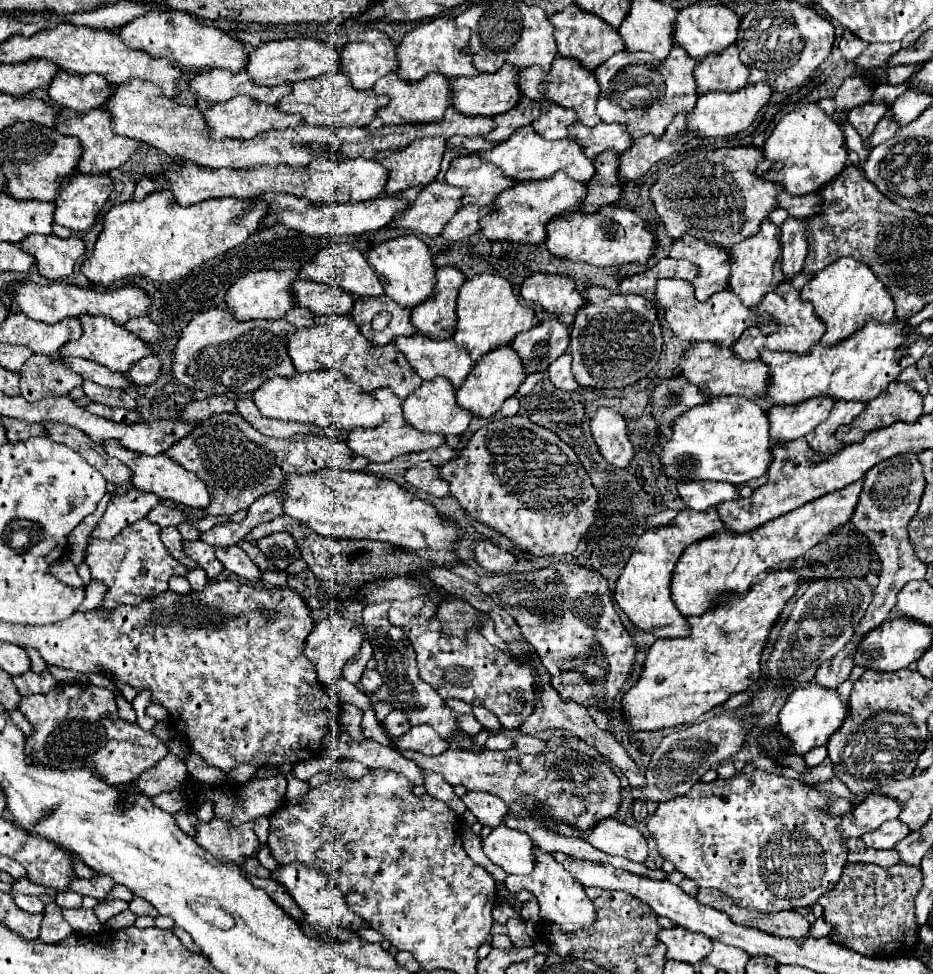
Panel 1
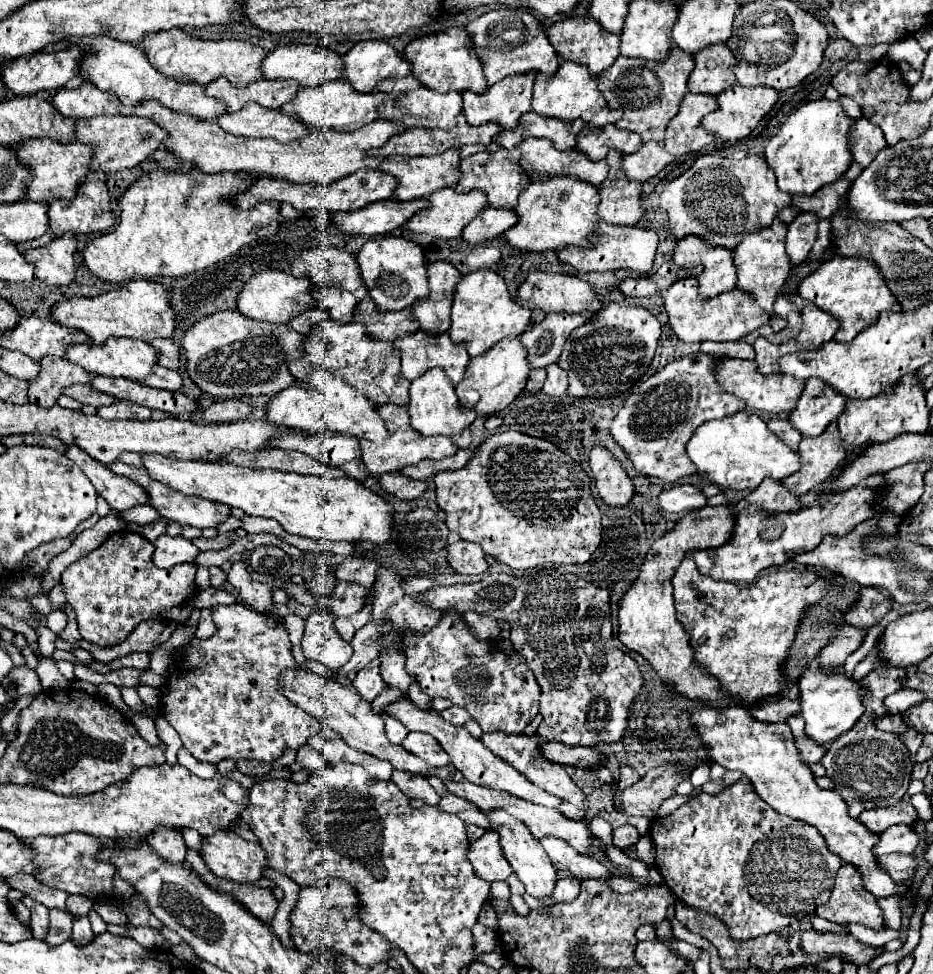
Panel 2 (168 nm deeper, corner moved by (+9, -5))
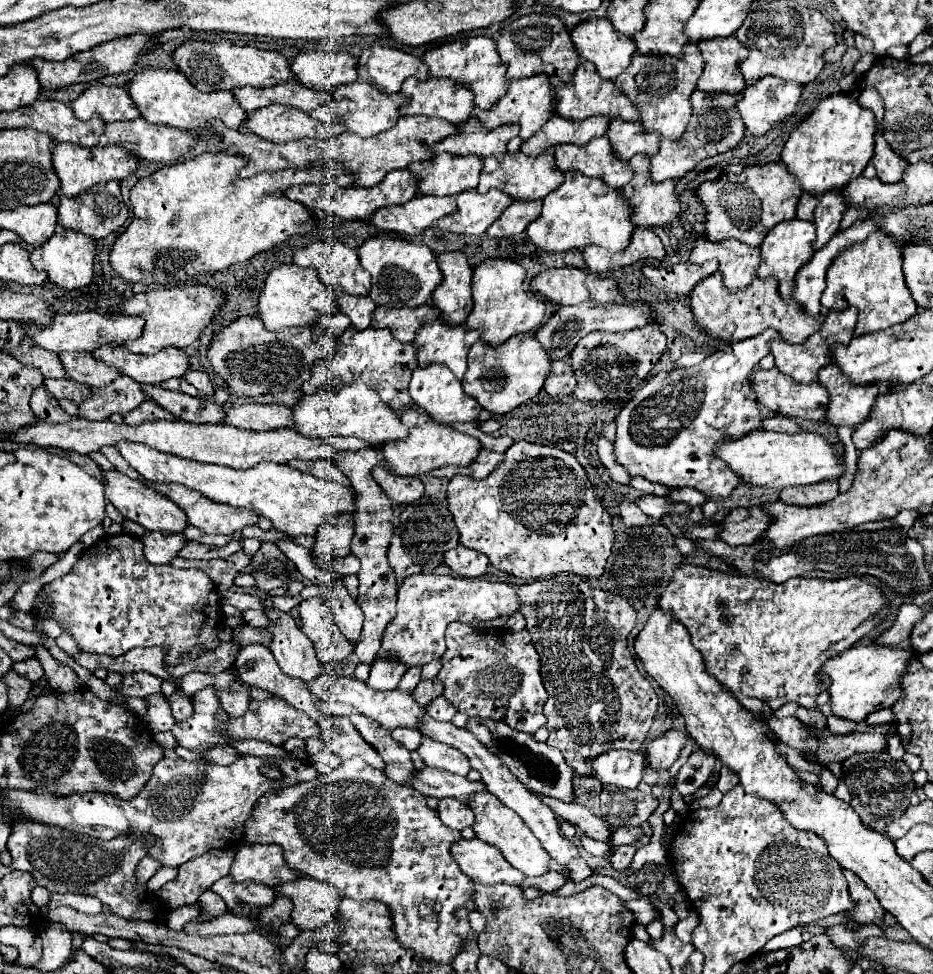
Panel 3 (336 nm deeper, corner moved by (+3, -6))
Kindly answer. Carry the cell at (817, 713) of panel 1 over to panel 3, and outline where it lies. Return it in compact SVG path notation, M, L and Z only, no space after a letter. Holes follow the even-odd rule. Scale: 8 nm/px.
M861 646L861 648L849 648L843 654L827 660L821 668L821 674L827 674L831 678L829 694L831 694L831 708L837 718L845 718L851 722L861 722L867 718L867 714L889 708L901 698L901 686L899 676L905 672L907 660L915 656L913 648L909 646Z

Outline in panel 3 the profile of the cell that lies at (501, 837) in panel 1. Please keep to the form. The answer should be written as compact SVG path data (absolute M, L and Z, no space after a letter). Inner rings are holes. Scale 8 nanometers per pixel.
M459 840L453 846L453 858L461 866L461 870L473 880L481 880L481 884L515 884L519 886L525 876L515 870L491 844L483 844L483 840Z

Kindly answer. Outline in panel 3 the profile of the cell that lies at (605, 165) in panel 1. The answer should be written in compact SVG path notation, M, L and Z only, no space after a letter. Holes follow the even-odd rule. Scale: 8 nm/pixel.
M633 156L629 160L629 166L633 168L635 176L629 184L625 184L621 192L621 196L625 196L625 200L629 200L629 206L631 206L631 220L633 224L637 226L645 226L645 228L653 228L653 226L661 226L661 224L671 224L681 210L685 210L685 204L679 202L679 196L673 192L673 186L675 182L673 180L667 180L667 182L653 182L649 178L649 156Z

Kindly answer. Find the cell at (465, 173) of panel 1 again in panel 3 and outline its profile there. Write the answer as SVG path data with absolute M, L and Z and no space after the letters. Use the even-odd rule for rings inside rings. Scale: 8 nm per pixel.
M517 152L517 154L505 154L503 160L485 158L477 192L485 194L493 186L493 188L509 194L513 200L537 200L537 198L545 198L561 182L563 182L563 174L557 172L557 168L553 166L551 152L543 152L541 156L535 156L535 158L525 156L523 152Z

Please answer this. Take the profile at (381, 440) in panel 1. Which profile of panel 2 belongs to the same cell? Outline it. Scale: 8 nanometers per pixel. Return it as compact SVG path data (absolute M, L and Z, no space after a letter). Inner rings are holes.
M383 405L379 407L381 417L385 417L385 425L387 425L387 439L383 443L371 443L371 441L361 441L361 459L367 467L367 471L371 475L383 475L383 473L397 473L407 465L417 465L423 459L443 459L443 457L451 457L457 453L457 445L453 445L453 441L449 437L425 437L419 435L411 423L409 423L409 413L405 407L397 407L397 405Z

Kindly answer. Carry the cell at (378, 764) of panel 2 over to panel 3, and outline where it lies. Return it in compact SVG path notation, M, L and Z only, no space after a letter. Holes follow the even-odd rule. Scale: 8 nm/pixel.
M335 718L335 724L339 728L333 728L333 720L321 722L321 728L323 728L321 740L325 742L325 746L329 750L339 752L343 758L345 758L345 754L347 756L365 756L367 764L371 764L373 768L377 768L377 770L385 768L385 762L381 760L381 754L359 736L359 732L353 728L353 724L347 718ZM341 730L345 734L339 734Z

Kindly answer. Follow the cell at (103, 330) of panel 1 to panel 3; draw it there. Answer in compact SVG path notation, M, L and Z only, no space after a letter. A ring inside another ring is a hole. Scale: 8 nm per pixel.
M101 346L93 352L95 360L117 368L141 384L161 384L169 378L179 378L189 370L189 358L179 348L163 348L157 354L133 354L121 346Z

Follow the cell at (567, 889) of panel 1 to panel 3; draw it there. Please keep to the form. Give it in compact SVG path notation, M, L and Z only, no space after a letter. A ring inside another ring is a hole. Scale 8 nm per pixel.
M481 792L481 794L473 796L467 804L475 812L475 834L477 834L477 838L481 838L487 844L497 846L501 850L501 854L507 858L507 862L511 866L515 866L517 870L521 870L525 876L543 876L549 872L549 862L551 862L549 854L545 852L545 848L541 848L539 840L533 836L533 832L529 832L525 822L513 810L505 808L505 804L501 804L489 792Z

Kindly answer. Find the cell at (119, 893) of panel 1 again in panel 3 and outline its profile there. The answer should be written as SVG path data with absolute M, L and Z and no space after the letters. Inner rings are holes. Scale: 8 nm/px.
M145 856L145 858L141 858L139 860L139 864L137 864L137 870L135 870L135 880L137 882L141 882L141 884L145 884L157 870L161 868L161 864L157 862L157 860L153 860L153 858L149 858L149 856Z

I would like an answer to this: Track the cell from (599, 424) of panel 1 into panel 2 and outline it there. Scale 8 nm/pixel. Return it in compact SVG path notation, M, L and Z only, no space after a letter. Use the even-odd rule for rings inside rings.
M603 447L591 449L589 459L591 471L595 475L595 487L599 497L611 507L625 507L633 499L633 481L627 477L621 463Z

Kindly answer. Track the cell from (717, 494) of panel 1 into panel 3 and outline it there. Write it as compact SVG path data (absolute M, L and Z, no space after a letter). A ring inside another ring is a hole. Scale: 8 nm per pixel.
M643 496L635 500L637 506L651 518L661 520L665 514L685 514L689 504L673 502L669 496Z

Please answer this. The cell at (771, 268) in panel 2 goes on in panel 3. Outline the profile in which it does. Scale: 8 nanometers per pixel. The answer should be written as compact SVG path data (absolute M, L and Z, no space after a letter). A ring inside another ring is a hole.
M793 218L793 220L783 220L781 224L777 224L775 228L769 230L769 234L765 236L765 240L761 242L761 264L757 270L757 276L777 276L779 280L779 292L781 292L781 300L791 298L791 286L795 280L797 270L813 256L813 238L815 238L815 228L811 222Z

